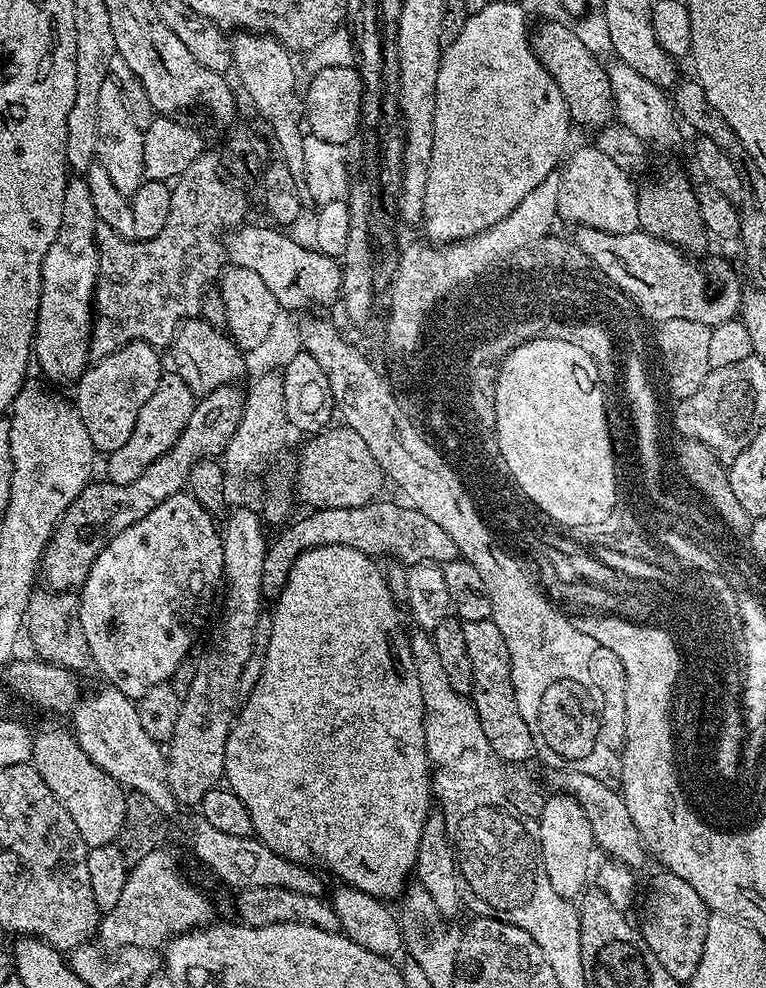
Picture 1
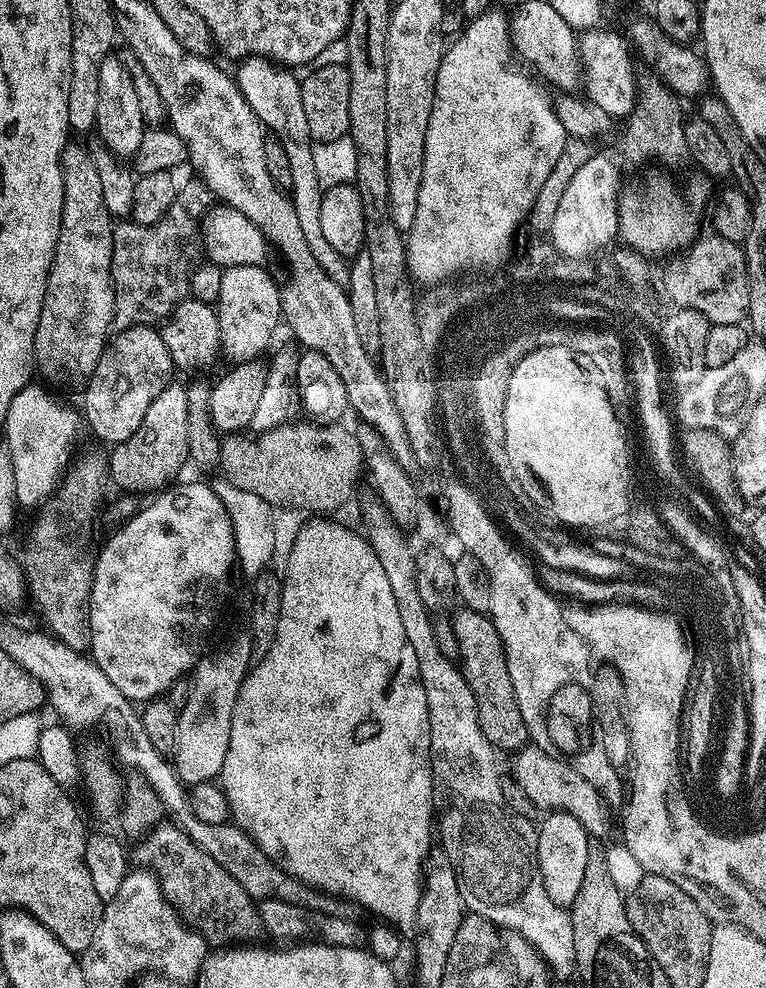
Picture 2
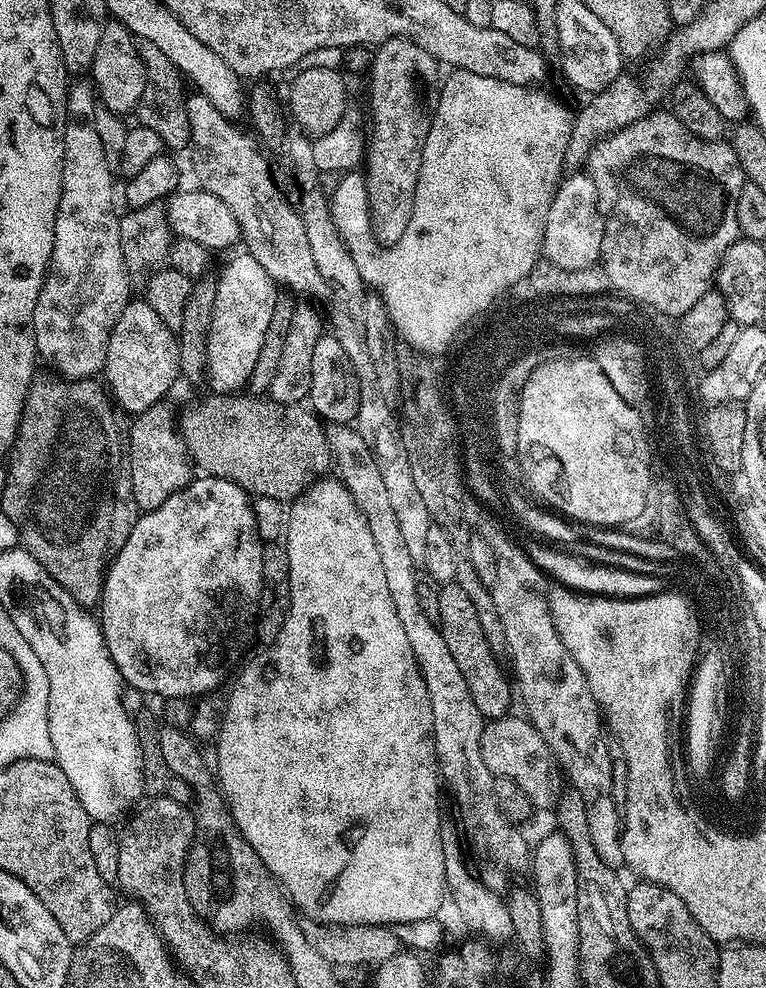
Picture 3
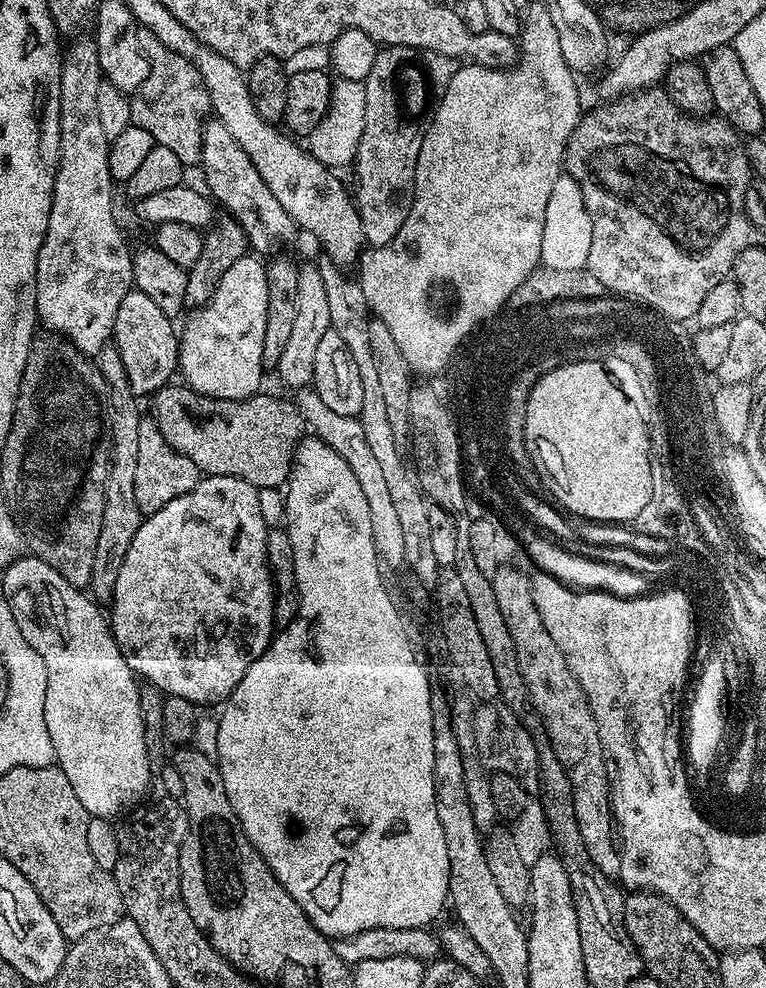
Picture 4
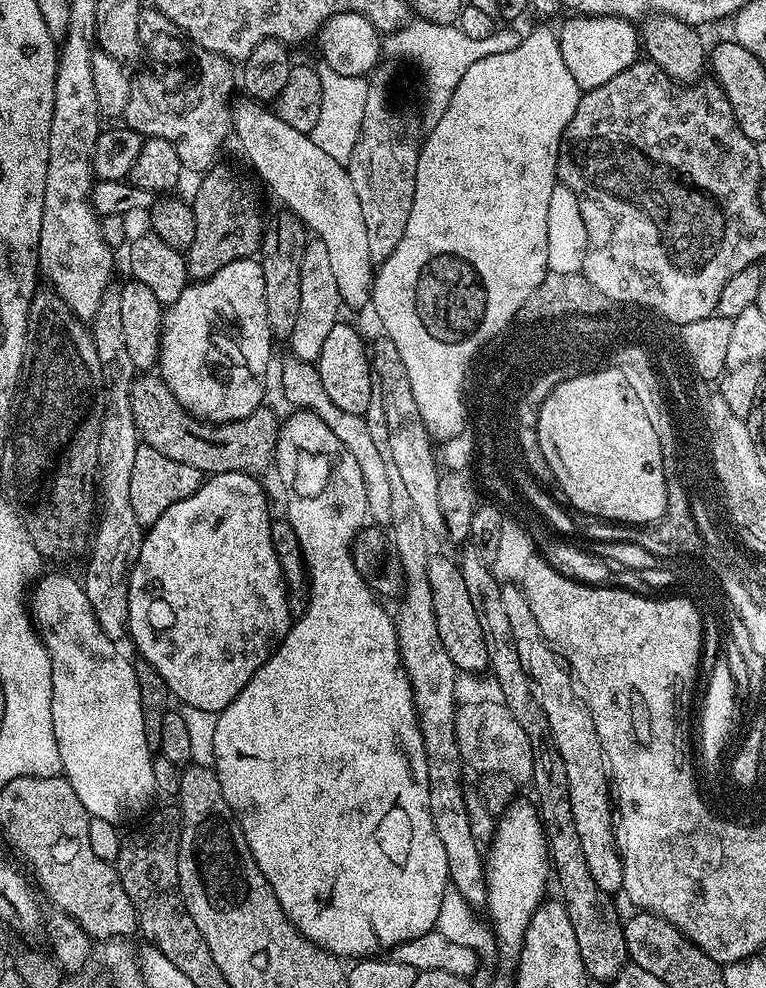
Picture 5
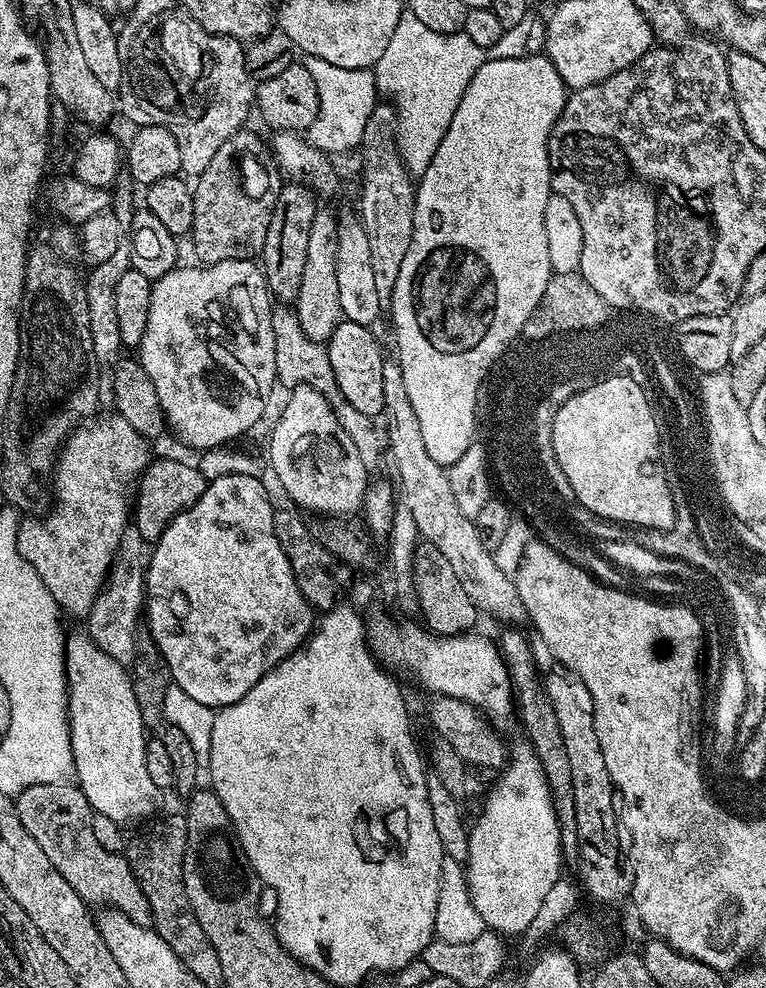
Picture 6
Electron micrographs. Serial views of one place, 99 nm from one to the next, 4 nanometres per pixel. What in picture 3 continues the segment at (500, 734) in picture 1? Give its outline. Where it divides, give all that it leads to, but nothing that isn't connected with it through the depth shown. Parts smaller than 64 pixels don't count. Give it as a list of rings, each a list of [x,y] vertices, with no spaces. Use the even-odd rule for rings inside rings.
[[[458,583],[443,585],[439,589],[439,617],[441,622],[438,625],[446,646],[450,649],[450,655],[454,662],[458,662],[458,670],[462,670],[462,678],[466,678],[466,686],[470,689],[470,698],[474,698],[474,706],[478,706],[478,714],[484,716],[485,721],[502,719],[513,711],[514,688],[510,683],[510,676],[507,671],[500,669],[497,653],[493,652],[490,642],[486,640],[486,634],[482,634],[482,622],[478,622],[478,610],[474,610],[474,602],[470,602],[470,594],[462,590]]]

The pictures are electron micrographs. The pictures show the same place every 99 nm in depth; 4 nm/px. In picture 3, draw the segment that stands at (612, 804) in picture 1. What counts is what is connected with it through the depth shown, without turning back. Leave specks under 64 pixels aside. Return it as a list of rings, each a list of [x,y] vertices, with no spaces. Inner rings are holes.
[[[509,714],[485,723],[482,736],[482,758],[493,777],[514,782],[529,798],[533,809],[555,809],[563,797],[564,778],[545,739],[525,717]]]

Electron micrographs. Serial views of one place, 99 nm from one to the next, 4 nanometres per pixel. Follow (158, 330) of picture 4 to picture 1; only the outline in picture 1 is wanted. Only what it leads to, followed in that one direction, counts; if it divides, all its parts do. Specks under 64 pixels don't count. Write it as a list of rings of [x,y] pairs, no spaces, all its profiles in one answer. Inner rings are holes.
[[[129,340],[110,355],[100,356],[97,364],[95,361],[87,367],[75,383],[74,403],[97,453],[107,454],[118,450],[118,446],[123,446],[126,438],[130,438],[134,422],[138,422],[138,410],[142,410],[150,394],[158,390],[160,377],[166,371],[165,365],[160,365],[160,356],[161,353],[145,340]]]

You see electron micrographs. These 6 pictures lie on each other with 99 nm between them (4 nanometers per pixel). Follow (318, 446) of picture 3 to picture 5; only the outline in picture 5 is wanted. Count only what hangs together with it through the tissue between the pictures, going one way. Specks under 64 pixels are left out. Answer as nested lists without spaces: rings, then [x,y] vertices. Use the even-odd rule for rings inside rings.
[[[140,374],[135,377],[130,390],[130,407],[139,439],[149,444],[158,454],[174,458],[186,466],[194,466],[201,474],[217,472],[246,472],[261,474],[273,467],[276,444],[280,440],[281,421],[276,420],[268,406],[261,406],[245,420],[230,420],[211,424],[196,419],[192,413],[174,398],[170,386],[156,374]]]

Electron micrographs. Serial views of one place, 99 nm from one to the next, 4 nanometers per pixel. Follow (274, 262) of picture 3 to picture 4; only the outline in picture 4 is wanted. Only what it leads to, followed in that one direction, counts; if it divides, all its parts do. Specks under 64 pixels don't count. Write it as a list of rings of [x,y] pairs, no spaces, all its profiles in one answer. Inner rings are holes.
[[[219,122],[205,123],[200,164],[204,168],[204,180],[208,183],[207,191],[214,197],[215,203],[222,204],[229,211],[227,213],[231,219],[242,226],[253,253],[275,253],[279,244],[284,244],[291,238],[294,225],[290,214],[282,210],[282,202],[278,202],[278,198],[274,198],[274,193],[270,191],[270,186],[262,182],[262,174],[258,174],[254,162],[250,162],[250,154],[246,154],[246,150],[234,142],[230,130],[226,130],[226,126]]]

